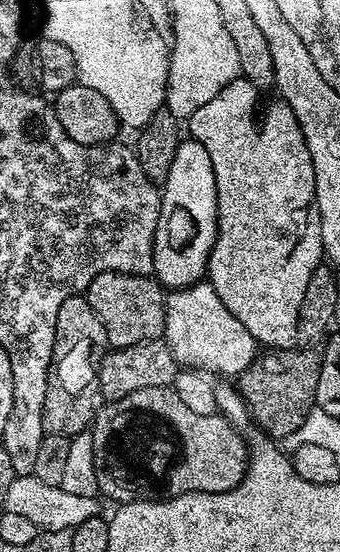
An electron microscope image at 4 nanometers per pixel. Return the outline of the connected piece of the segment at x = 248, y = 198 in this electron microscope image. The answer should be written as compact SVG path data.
M239 77L231 81L207 105L199 105L195 113L187 120L187 131L192 138L207 149L207 157L211 157L211 165L215 169L215 189L217 190L217 240L209 254L209 266L207 268L207 282L215 289L223 304L243 323L251 336L257 339L258 344L269 346L269 349L293 349L298 346L297 326L299 325L299 305L303 305L303 293L307 290L307 281L311 281L311 273L322 266L323 248L321 245L321 222L319 221L319 209L315 201L315 169L311 161L311 153L307 149L307 141L299 129L299 121L295 113L283 101L276 101L261 116L257 116L257 95L259 88L251 81Z

